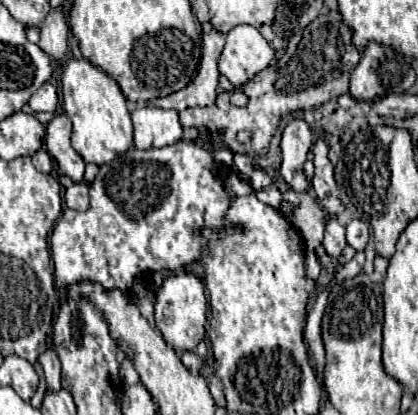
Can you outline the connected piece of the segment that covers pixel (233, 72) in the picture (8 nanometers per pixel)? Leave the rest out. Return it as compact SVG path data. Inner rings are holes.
M241 24L227 34L225 48L219 56L219 72L225 74L233 86L241 86L267 68L273 56L275 50L261 32L249 24Z

